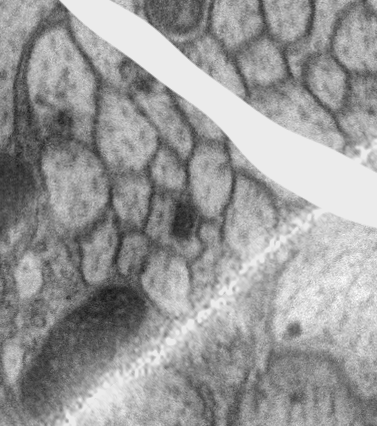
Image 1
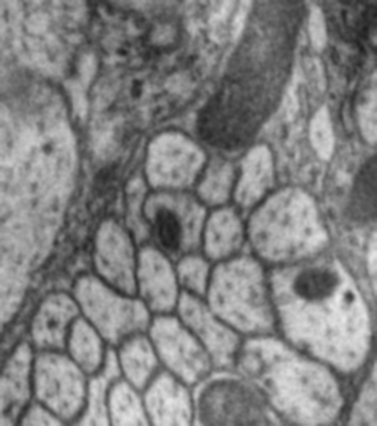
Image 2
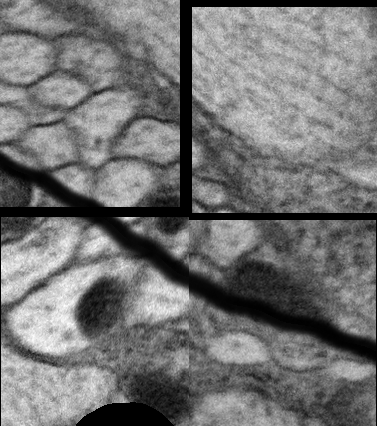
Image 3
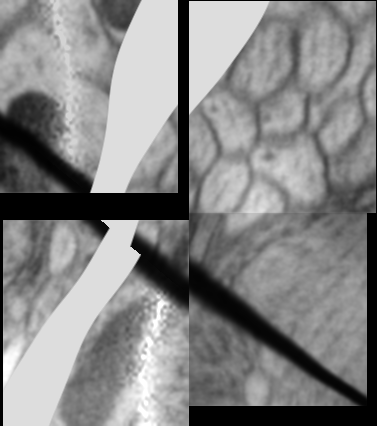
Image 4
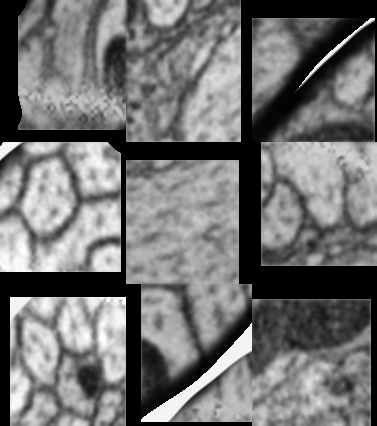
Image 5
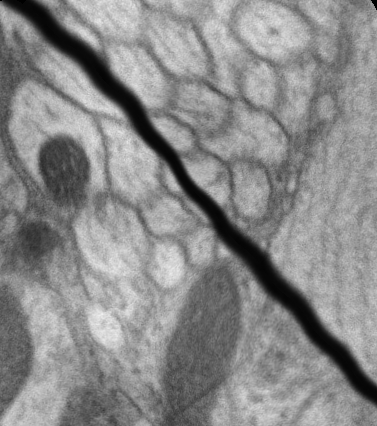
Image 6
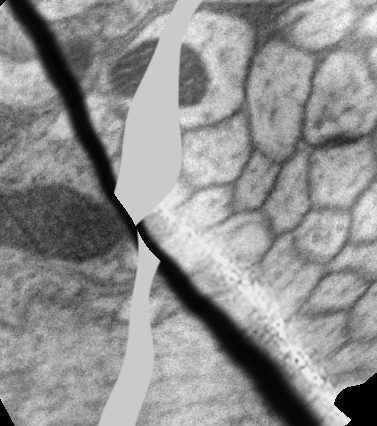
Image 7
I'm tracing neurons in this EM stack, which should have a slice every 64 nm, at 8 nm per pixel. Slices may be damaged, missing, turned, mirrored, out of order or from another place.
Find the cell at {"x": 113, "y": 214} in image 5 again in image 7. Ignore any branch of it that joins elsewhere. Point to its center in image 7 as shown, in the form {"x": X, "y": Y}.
{"x": 376, "y": 261}

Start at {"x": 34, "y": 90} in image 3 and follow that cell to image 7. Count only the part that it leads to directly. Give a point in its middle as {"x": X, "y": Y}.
{"x": 334, "y": 293}

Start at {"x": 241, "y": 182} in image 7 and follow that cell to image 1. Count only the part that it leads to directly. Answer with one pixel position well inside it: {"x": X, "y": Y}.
{"x": 152, "y": 92}

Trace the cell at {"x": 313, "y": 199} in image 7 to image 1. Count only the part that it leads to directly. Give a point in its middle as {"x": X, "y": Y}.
{"x": 235, "y": 18}

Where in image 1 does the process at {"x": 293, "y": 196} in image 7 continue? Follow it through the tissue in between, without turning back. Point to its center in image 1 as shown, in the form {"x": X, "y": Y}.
{"x": 209, "y": 61}

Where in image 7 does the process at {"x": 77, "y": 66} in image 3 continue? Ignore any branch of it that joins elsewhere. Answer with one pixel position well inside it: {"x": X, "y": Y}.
{"x": 318, "y": 337}

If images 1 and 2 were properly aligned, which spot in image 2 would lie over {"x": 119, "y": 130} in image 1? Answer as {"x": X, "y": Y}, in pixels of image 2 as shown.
{"x": 244, "y": 300}

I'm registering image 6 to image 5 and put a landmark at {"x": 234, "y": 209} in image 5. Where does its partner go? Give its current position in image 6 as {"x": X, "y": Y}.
{"x": 364, "y": 168}

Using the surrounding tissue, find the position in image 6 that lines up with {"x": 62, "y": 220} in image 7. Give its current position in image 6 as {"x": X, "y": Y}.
{"x": 199, "y": 352}

